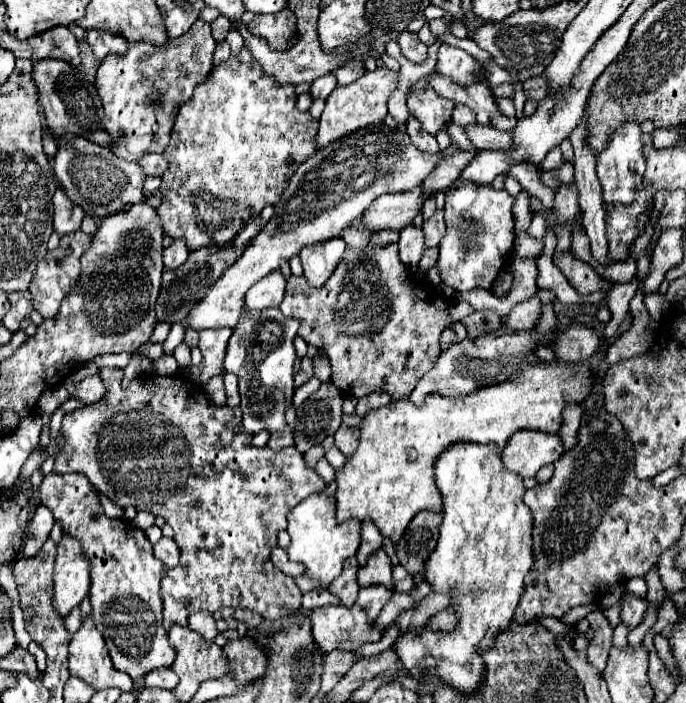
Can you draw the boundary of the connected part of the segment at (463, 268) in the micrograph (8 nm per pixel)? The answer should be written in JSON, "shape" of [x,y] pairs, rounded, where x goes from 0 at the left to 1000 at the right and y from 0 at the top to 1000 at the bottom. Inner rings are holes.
{"shape":[[[662,263],[650,275],[650,334],[641,343],[641,368],[638,368],[638,388],[644,403],[659,408],[662,414],[685,414],[685,411],[714,411],[738,363],[749,357],[749,317],[746,317],[746,289],[749,280],[738,272],[723,272],[714,263],[697,269],[694,263]],[[676,317],[694,317],[694,340],[673,329]]]}

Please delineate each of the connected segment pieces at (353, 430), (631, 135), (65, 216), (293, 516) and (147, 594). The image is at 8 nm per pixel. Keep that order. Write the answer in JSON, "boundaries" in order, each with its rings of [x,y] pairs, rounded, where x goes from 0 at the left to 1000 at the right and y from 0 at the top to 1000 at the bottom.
{"boundaries":[[[[496,605],[496,610],[490,613],[490,636],[504,647],[510,650],[519,636],[522,636],[522,622],[525,622],[525,610],[522,607],[504,607],[504,605]]],[[[910,175],[898,183],[889,206],[883,215],[872,220],[872,255],[880,260],[880,273],[889,273],[895,284],[904,284],[917,292],[924,284],[924,276],[939,269],[939,240],[942,229],[936,220],[936,198],[933,198],[933,181],[930,175]]],[[[85,266],[82,275],[79,275],[79,326],[87,334],[114,329],[117,317],[120,317],[120,309],[122,309],[120,294],[108,292],[96,280],[96,272],[90,266]]],[[[475,698],[452,704],[420,730],[420,758],[426,767],[420,778],[423,798],[443,801],[449,807],[446,818],[464,824],[469,835],[478,835],[496,818],[501,795],[516,792],[525,775],[525,741],[493,744],[490,710],[478,707]]],[[[73,673],[73,676],[67,676],[64,684],[61,684],[61,690],[58,690],[58,696],[55,696],[55,704],[58,704],[61,718],[67,718],[67,721],[79,730],[79,738],[90,747],[90,755],[93,755],[96,761],[111,764],[111,767],[117,770],[120,787],[125,789],[125,795],[128,795],[128,801],[131,801],[131,844],[128,844],[128,846],[131,846],[131,858],[134,858],[134,878],[137,878],[140,895],[143,895],[143,898],[149,900],[149,906],[152,906],[152,915],[155,915],[155,920],[157,920],[157,929],[160,929],[160,937],[163,937],[166,949],[169,949],[172,954],[187,957],[192,966],[207,966],[207,963],[210,963],[213,957],[219,957],[222,952],[248,949],[251,940],[254,940],[254,923],[248,920],[245,903],[242,903],[242,898],[236,895],[236,852],[233,852],[233,826],[236,826],[236,821],[239,821],[239,815],[242,815],[242,807],[224,792],[222,772],[213,767],[210,755],[204,755],[201,750],[195,750],[195,747],[187,744],[187,741],[175,741],[175,738],[160,738],[160,735],[155,735],[155,730],[149,727],[149,718],[146,718],[146,710],[143,710],[140,696],[131,690],[128,679],[122,679],[120,673],[96,673],[96,676]]]]}

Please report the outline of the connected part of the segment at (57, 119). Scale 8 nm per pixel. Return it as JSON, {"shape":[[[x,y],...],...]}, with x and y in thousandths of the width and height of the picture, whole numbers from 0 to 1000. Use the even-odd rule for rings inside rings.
{"shape":[[[58,84],[47,90],[50,101],[50,118],[55,124],[55,144],[61,149],[61,161],[67,169],[67,178],[76,189],[93,192],[93,189],[120,189],[120,181],[149,181],[149,144],[137,127],[134,118],[122,112],[114,98],[99,92],[87,84]]]}

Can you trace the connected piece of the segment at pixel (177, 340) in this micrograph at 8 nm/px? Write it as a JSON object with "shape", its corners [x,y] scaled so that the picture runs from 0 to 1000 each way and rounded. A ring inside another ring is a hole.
{"shape":[[[265,459],[251,462],[245,482],[236,488],[236,502],[239,502],[239,505],[251,505],[251,499],[268,485],[268,471],[271,471],[271,468],[268,468]]]}

